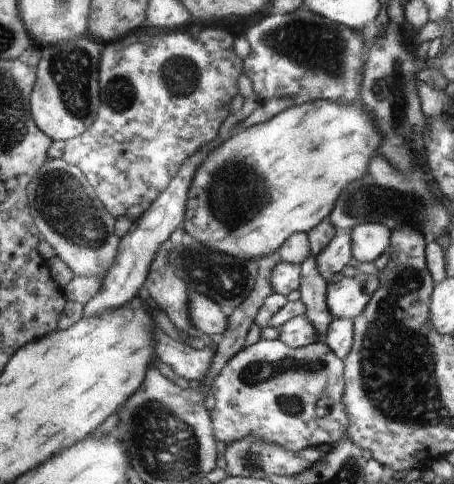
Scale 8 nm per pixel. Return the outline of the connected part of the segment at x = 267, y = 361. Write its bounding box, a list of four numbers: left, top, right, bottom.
[209,339,348,452]

